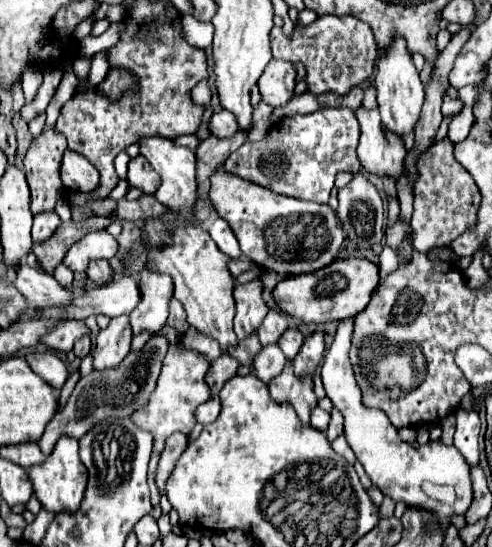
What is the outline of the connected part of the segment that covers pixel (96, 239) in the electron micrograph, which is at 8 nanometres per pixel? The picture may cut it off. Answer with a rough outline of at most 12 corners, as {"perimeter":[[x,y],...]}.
{"perimeter":[[106,231],[86,235],[64,257],[72,271],[86,271],[92,259],[116,255]]}

